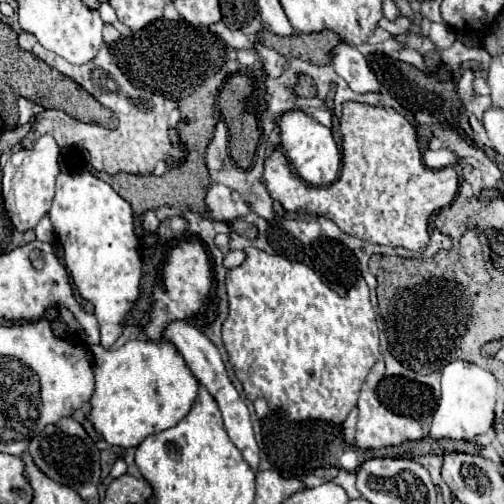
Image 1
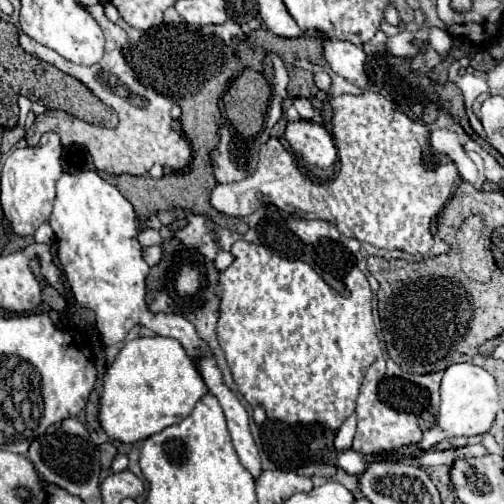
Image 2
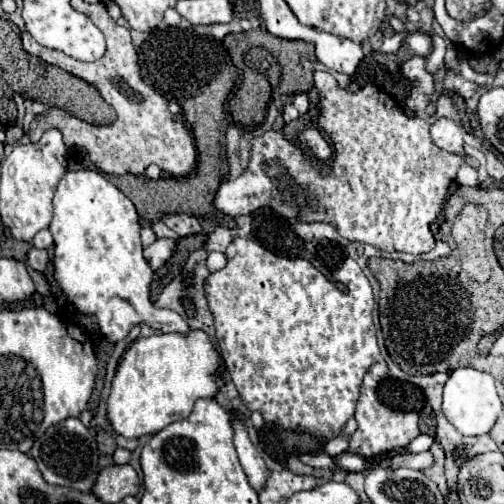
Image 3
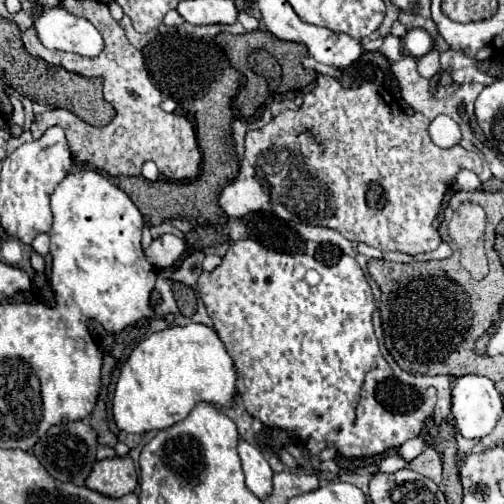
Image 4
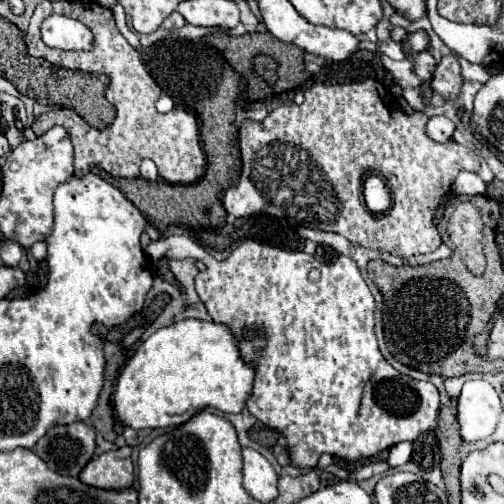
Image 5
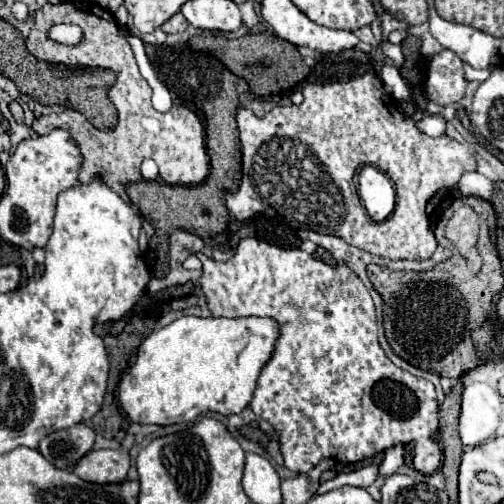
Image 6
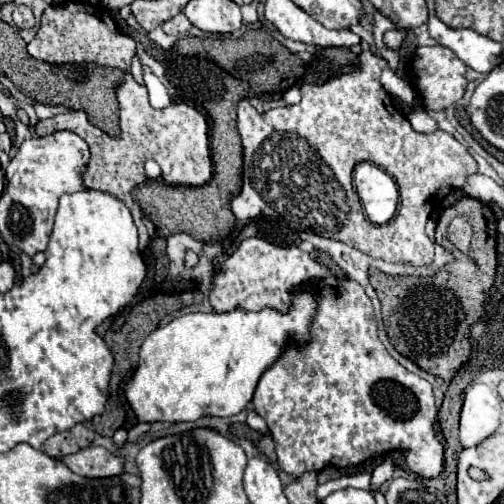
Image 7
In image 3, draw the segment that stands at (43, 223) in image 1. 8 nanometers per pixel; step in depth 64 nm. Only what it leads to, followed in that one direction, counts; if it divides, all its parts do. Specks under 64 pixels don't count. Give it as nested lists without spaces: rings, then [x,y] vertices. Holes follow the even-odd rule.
[[[44,228],[44,230],[40,230],[36,236],[34,236],[34,246],[36,248],[52,248],[52,244],[54,244],[54,240],[52,240],[52,234],[50,234],[50,230],[48,228]]]

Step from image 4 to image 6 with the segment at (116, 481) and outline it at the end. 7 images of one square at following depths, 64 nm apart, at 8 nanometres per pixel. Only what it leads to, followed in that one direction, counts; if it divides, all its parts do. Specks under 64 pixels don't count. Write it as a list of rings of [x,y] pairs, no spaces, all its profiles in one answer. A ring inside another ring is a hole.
[[[126,434],[118,450],[92,450],[80,464],[74,468],[74,474],[86,482],[94,484],[118,484],[128,478],[130,470],[130,448],[134,445],[134,436]]]

